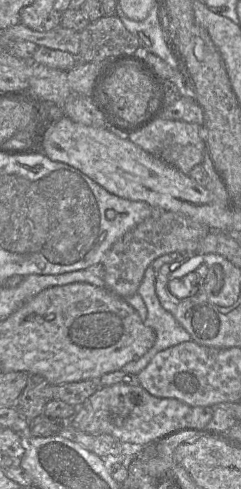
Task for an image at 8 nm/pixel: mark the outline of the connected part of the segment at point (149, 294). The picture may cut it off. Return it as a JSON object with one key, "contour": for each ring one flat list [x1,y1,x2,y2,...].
{"contour":[[151,264,144,273,137,293,142,297,147,307,147,318,144,322,155,331,156,340,143,356,122,367,121,370,126,373,137,375,148,365,156,353,181,342,192,340,190,334,175,317,162,307,155,291,155,281,156,272]]}

